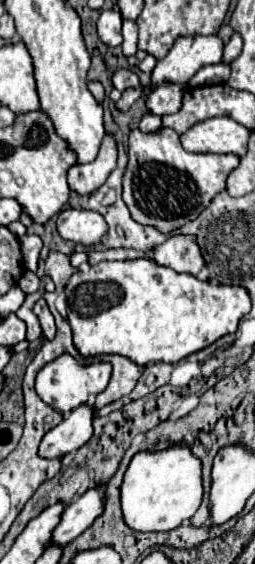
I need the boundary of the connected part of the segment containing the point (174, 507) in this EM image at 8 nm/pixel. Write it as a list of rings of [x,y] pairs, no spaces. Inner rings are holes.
[[[173,446],[161,452],[139,452],[133,456],[121,486],[121,504],[123,504],[123,518],[125,524],[135,532],[169,532],[181,526],[183,520],[189,520],[203,498],[201,486],[201,462],[191,454],[187,446]]]

